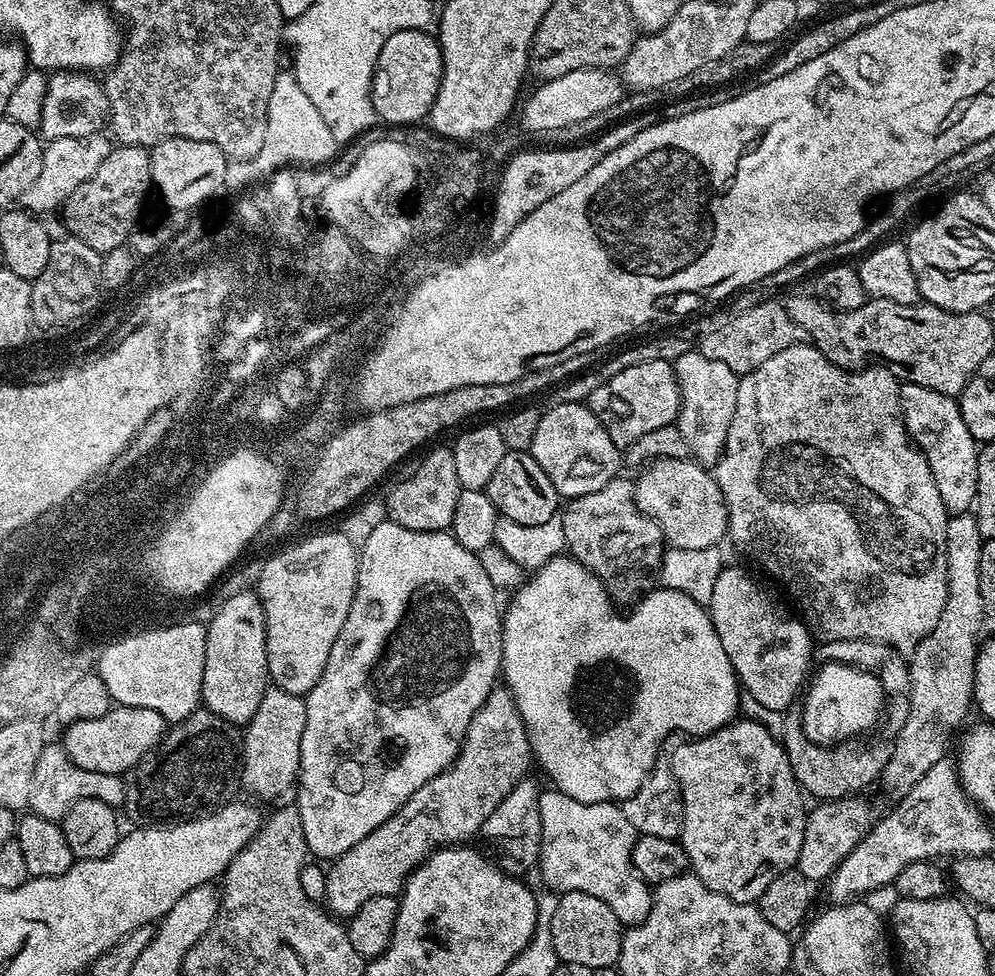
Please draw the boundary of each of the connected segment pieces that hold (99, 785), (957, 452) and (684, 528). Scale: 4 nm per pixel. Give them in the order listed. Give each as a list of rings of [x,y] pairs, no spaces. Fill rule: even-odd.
[[[48,742],[34,766],[34,776],[30,778],[28,808],[37,816],[60,822],[70,806],[82,798],[98,798],[98,802],[120,806],[126,800],[126,784],[124,788],[122,781],[114,774],[98,774],[98,770],[82,770],[82,766],[74,766],[59,743]]]
[[[901,383],[900,409],[908,437],[926,458],[946,510],[949,514],[967,513],[976,503],[978,441],[966,430],[957,397],[938,394],[938,390],[926,386]]]
[[[662,458],[651,461],[641,472],[644,473],[634,480],[636,505],[638,510],[642,510],[642,514],[646,514],[660,527],[665,541],[671,547],[682,550],[706,550],[717,547],[721,543],[719,540],[728,536],[726,502],[722,498],[722,490],[715,475],[705,465],[698,464],[691,458],[686,460]]]

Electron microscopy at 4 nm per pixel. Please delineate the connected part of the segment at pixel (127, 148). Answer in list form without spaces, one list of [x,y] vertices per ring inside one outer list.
[[[122,144],[98,166],[98,170],[82,186],[69,194],[62,205],[67,235],[76,236],[86,246],[106,253],[120,245],[127,245],[133,232],[137,231],[136,219],[144,208],[148,191],[153,191],[152,157],[149,149]]]

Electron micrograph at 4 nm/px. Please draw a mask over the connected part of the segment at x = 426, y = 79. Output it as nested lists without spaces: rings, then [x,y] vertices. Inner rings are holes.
[[[398,30],[398,34],[390,34],[382,46],[382,54],[378,54],[376,69],[372,75],[372,105],[377,117],[388,126],[412,126],[427,117],[432,111],[432,103],[440,92],[440,79],[444,69],[444,59],[439,39],[431,36],[428,30]]]

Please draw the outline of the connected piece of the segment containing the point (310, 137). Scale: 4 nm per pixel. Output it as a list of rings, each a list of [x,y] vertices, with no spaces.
[[[281,70],[276,73],[274,94],[270,94],[270,110],[266,118],[266,142],[262,142],[262,150],[253,160],[243,161],[244,172],[233,171],[231,183],[252,186],[281,169],[292,164],[300,166],[324,166],[337,155],[338,142],[334,134],[330,134],[330,126],[322,122],[322,114],[314,110],[314,102],[306,98],[302,86],[298,86],[295,75],[291,71]]]

